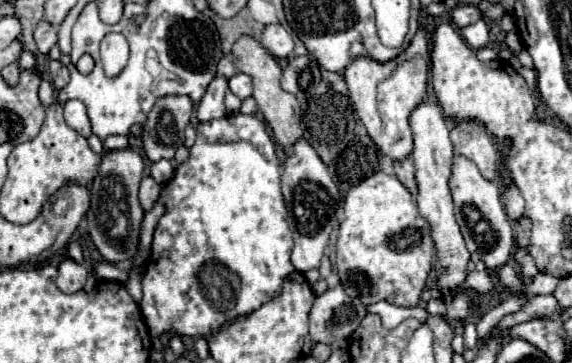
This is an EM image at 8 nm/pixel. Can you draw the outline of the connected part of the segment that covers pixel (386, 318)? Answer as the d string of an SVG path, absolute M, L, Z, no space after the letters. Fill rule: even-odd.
M385 300L377 302L375 306L369 306L367 308L369 312L375 312L381 316L381 322L385 328L395 328L397 324L401 324L403 320L407 318L417 318L419 322L425 322L429 312L425 308L401 308L401 306L395 306L395 304L389 304Z

